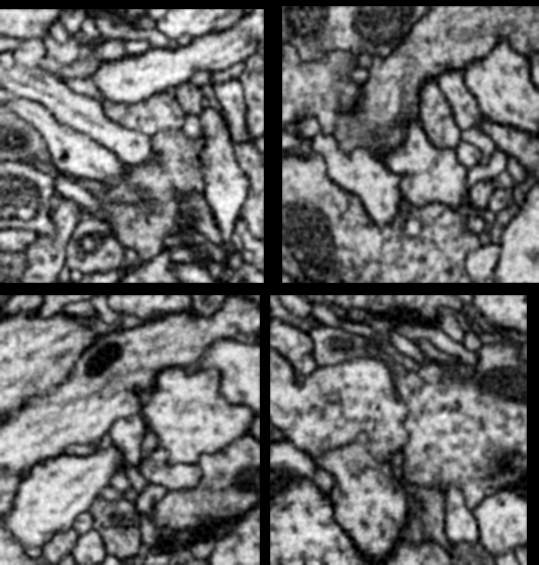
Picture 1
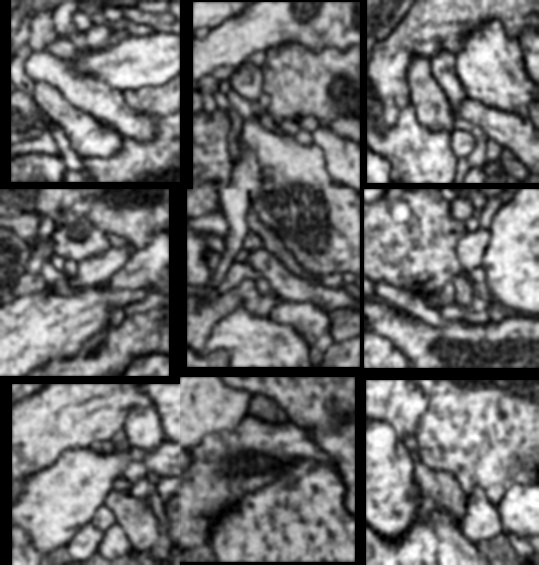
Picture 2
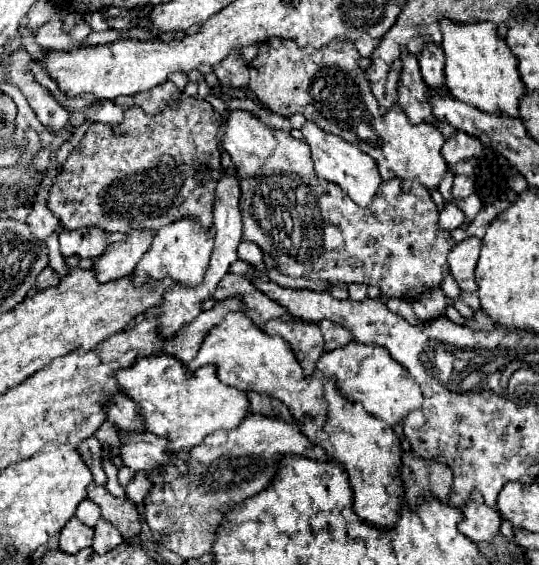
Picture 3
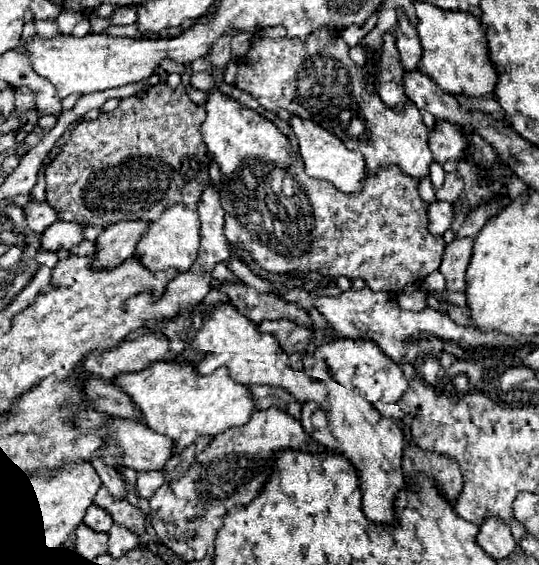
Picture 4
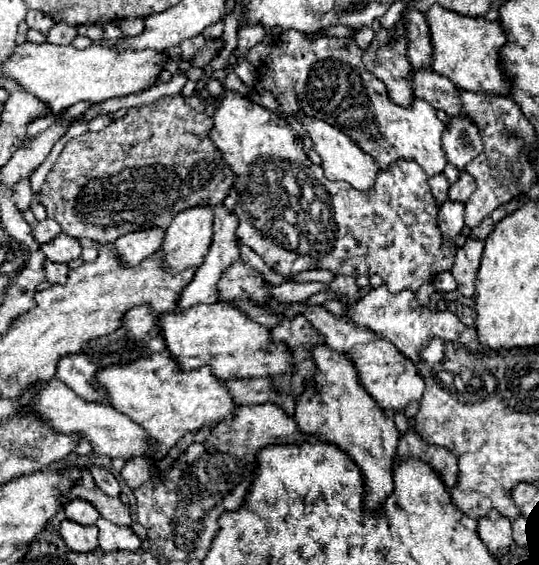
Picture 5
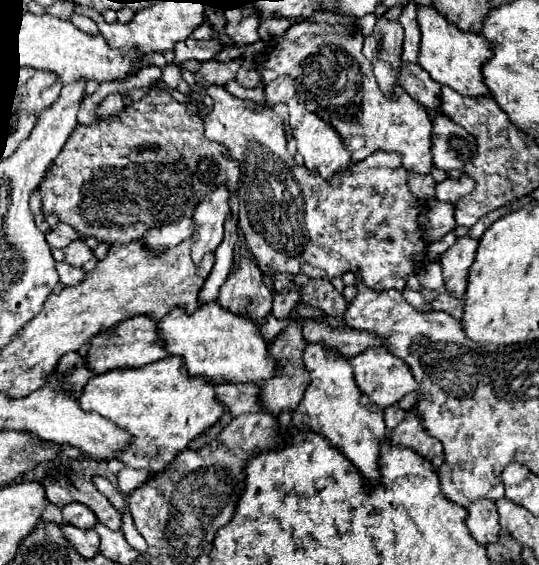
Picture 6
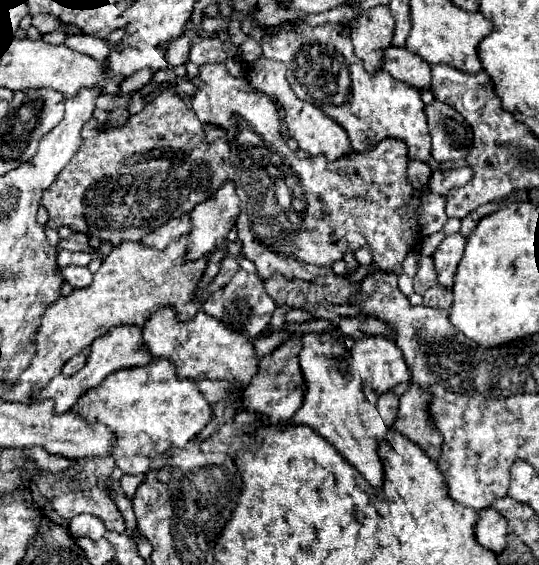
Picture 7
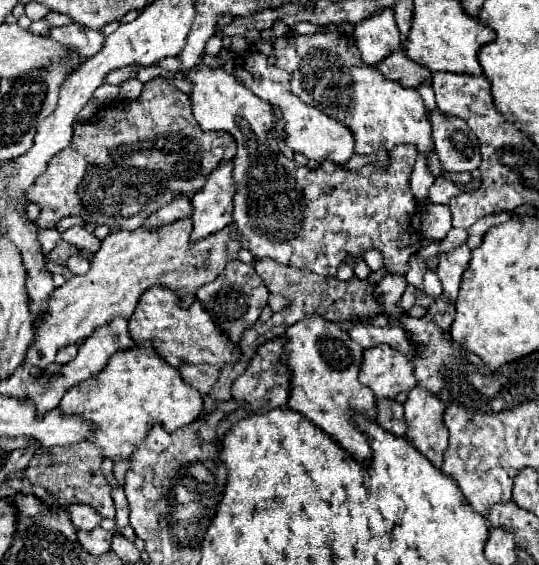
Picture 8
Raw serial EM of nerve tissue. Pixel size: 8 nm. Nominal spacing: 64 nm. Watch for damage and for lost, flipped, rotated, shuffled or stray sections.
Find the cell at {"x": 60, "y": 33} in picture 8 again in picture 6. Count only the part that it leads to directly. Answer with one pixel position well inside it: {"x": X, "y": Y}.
{"x": 83, "y": 23}

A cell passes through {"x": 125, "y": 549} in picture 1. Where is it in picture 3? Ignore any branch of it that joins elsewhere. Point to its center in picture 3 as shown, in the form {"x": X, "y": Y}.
{"x": 121, "y": 512}

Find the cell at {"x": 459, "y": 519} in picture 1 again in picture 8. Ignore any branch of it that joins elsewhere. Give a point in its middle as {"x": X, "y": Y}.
{"x": 501, "y": 548}

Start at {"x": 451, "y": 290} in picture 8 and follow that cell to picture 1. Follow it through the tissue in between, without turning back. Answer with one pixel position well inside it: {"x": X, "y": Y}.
{"x": 480, "y": 265}

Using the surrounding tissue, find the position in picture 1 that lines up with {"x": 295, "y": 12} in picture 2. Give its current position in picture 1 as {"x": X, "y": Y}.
{"x": 294, "y": 15}

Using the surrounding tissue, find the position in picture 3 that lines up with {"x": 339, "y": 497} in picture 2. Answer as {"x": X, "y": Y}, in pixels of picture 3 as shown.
{"x": 343, "y": 500}

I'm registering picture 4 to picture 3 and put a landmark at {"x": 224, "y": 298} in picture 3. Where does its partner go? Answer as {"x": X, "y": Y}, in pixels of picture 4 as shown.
{"x": 218, "y": 294}

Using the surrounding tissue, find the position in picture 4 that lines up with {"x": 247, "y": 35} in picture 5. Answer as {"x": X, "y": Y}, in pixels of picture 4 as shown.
{"x": 228, "y": 26}

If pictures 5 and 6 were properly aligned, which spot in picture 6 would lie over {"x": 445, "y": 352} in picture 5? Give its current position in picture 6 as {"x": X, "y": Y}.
{"x": 437, "y": 348}

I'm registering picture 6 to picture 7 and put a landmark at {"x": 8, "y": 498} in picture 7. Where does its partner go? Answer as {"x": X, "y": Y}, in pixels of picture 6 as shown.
{"x": 0, "y": 485}

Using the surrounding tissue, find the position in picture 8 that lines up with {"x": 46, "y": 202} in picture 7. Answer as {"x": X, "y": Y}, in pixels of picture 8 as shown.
{"x": 40, "y": 192}

